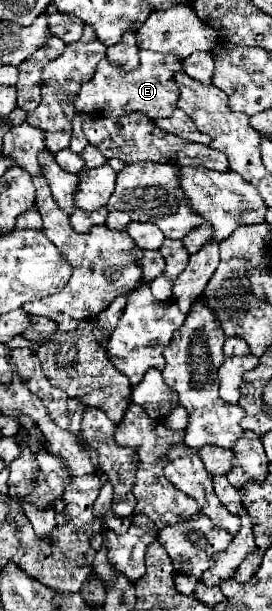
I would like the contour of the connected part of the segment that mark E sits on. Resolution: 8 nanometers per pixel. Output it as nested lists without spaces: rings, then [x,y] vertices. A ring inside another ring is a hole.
[[[142,49],[139,52],[139,68],[125,72],[117,64],[111,64],[107,58],[99,62],[97,72],[91,82],[85,82],[81,86],[81,92],[77,96],[75,108],[77,112],[87,112],[95,116],[125,116],[131,112],[141,112],[149,116],[151,120],[159,118],[171,118],[177,102],[177,84],[175,84],[175,72],[183,70],[183,58],[175,52],[157,54],[151,50]]]

